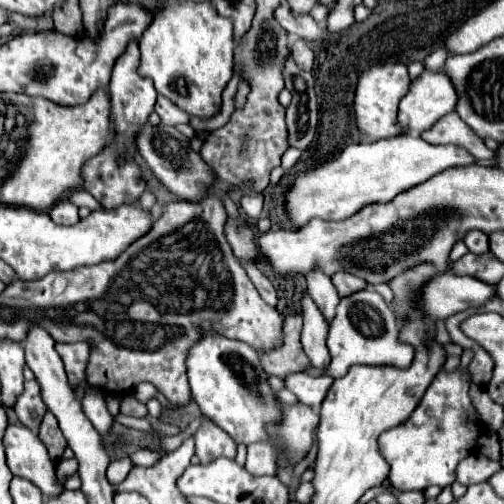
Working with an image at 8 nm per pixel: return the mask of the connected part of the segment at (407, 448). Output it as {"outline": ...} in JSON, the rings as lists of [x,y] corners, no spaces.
{"outline":[[[442,369],[436,375],[434,383],[426,389],[422,403],[416,407],[416,411],[410,415],[410,419],[406,423],[402,423],[400,427],[388,429],[380,435],[380,451],[390,465],[388,479],[392,481],[392,485],[396,489],[400,489],[400,491],[424,491],[430,485],[446,487],[446,485],[454,483],[458,463],[474,451],[476,437],[480,435],[480,429],[482,429],[478,413],[472,407],[472,399],[468,395],[468,391],[470,391],[468,371],[462,373],[460,369],[456,369],[454,373],[448,373],[446,369]]]}

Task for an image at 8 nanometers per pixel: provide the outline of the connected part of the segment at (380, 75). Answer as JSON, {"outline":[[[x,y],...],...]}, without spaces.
{"outline":[[[404,63],[374,65],[360,73],[356,91],[354,91],[354,113],[356,113],[358,131],[368,141],[378,141],[378,139],[384,139],[384,135],[394,133],[398,101],[408,91],[408,87],[410,87],[410,77],[408,77],[408,67]]]}

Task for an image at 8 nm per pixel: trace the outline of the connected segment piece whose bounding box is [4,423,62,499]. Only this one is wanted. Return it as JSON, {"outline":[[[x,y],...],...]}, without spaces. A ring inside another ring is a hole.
{"outline":[[[8,425],[4,431],[4,449],[8,467],[14,475],[32,481],[46,499],[62,493],[62,485],[54,473],[54,461],[48,457],[46,447],[24,425]]]}

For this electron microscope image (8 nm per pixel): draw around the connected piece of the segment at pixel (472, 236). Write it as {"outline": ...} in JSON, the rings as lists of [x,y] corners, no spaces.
{"outline":[[[478,229],[468,231],[468,233],[464,235],[464,243],[466,243],[466,247],[468,247],[472,253],[476,253],[476,255],[482,255],[482,253],[490,251],[490,249],[488,249],[488,235],[486,235],[484,231],[478,231]]]}

